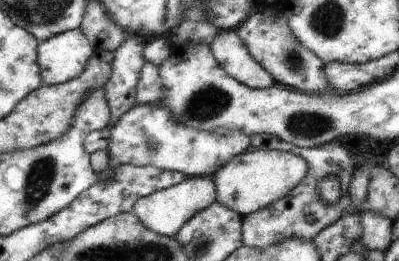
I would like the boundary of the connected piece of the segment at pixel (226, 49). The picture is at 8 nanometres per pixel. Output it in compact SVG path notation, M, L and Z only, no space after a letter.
M235 29L219 31L210 47L215 59L237 81L253 89L265 89L273 85L271 73L251 55Z

